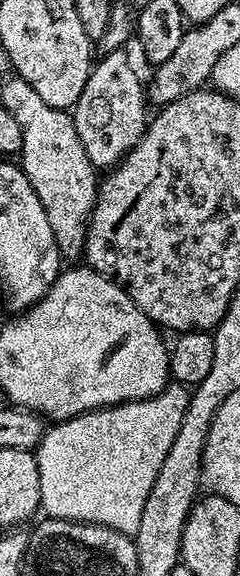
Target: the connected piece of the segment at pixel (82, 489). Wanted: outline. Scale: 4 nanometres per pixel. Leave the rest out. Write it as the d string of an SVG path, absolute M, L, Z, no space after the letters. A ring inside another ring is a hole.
M170 383L146 401L111 405L109 409L95 409L93 413L81 413L78 417L51 424L36 450L41 508L44 513L46 509L45 516L59 521L85 521L127 535L134 534L140 527L144 499L148 499L148 491L152 491L156 471L160 471L160 463L164 463L172 439L176 439L176 431L180 431L187 400L187 386Z

